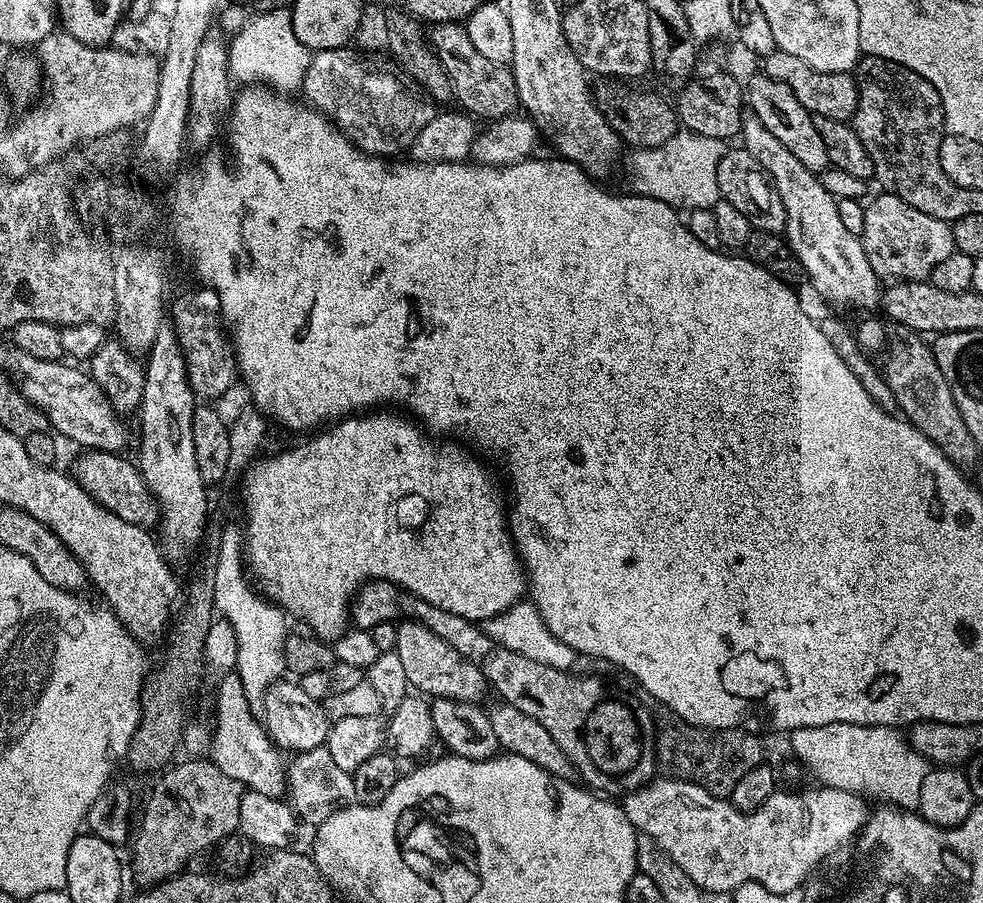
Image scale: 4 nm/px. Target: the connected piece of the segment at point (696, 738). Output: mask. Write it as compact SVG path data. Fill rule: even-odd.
M664 714L658 720L656 762L669 777L696 783L712 795L727 797L738 786L742 774L763 761L759 740L757 733L747 732L745 728L703 728L688 724L678 716Z

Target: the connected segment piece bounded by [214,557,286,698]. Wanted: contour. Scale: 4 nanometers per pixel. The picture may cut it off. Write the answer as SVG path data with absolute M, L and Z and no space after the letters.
M241 557L235 563L225 562L224 569L214 570L214 608L234 628L234 634L237 635L237 662L234 672L242 682L244 693L249 698L260 698L266 689L286 672L286 616L277 605L269 602L253 587L246 575L245 562L244 557Z

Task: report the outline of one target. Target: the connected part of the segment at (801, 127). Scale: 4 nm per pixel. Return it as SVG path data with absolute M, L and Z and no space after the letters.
M763 74L750 77L748 84L746 80L746 104L751 115L756 116L758 122L762 122L762 126L766 126L766 130L770 130L770 134L774 134L774 138L778 138L778 142L782 142L782 146L786 146L786 150L790 150L790 154L794 154L794 158L798 158L798 162L806 166L806 170L820 174L829 167L826 145L822 143L822 134L818 134L813 113L808 112L806 106L798 102L798 98L794 98L794 90L790 90L786 82L774 82L774 78Z

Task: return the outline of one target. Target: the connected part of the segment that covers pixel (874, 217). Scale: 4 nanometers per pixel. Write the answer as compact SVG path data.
M881 191L872 201L867 201L864 213L866 223L859 236L866 250L866 262L870 262L870 270L884 282L907 282L909 280L927 281L931 277L934 266L938 266L950 254L956 251L951 223L947 220L930 218L930 214L922 214L922 210L914 210L914 206L906 206L902 198Z

